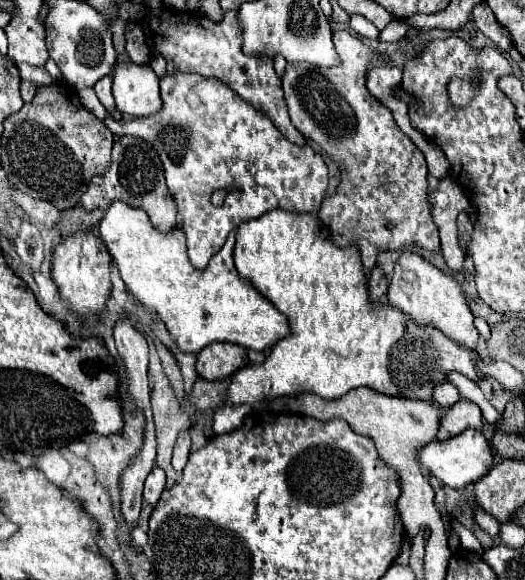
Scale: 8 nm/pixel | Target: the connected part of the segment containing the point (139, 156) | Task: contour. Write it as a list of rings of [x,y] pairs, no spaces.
[[[134,136],[118,138],[112,148],[112,160],[108,172],[94,176],[90,180],[90,186],[82,194],[80,202],[86,210],[94,210],[94,208],[106,208],[112,200],[124,200],[130,206],[140,206],[142,210],[148,212],[152,224],[162,232],[168,232],[176,226],[176,202],[172,200],[172,196],[168,196],[164,166],[160,164],[158,152],[146,140]]]

